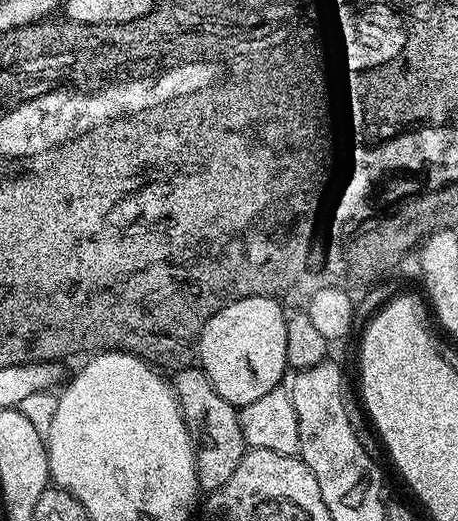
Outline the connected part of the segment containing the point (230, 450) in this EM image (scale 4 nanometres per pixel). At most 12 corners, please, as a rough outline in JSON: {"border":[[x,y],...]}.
{"border":[[201,367],[173,373],[196,437],[198,487],[209,494],[248,451],[238,409]]}

